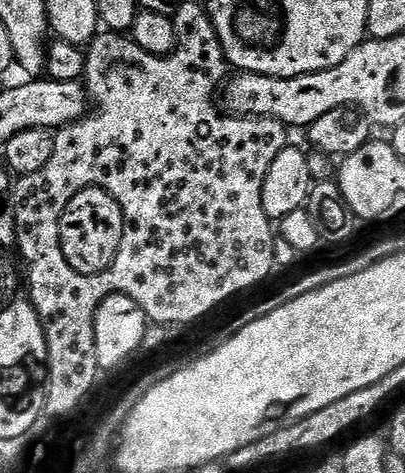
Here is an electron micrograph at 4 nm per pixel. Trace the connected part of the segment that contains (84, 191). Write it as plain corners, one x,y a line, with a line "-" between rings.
97,186
80,188
60,217
60,243
68,265
81,275
97,276
112,265
124,230
121,204
109,192

